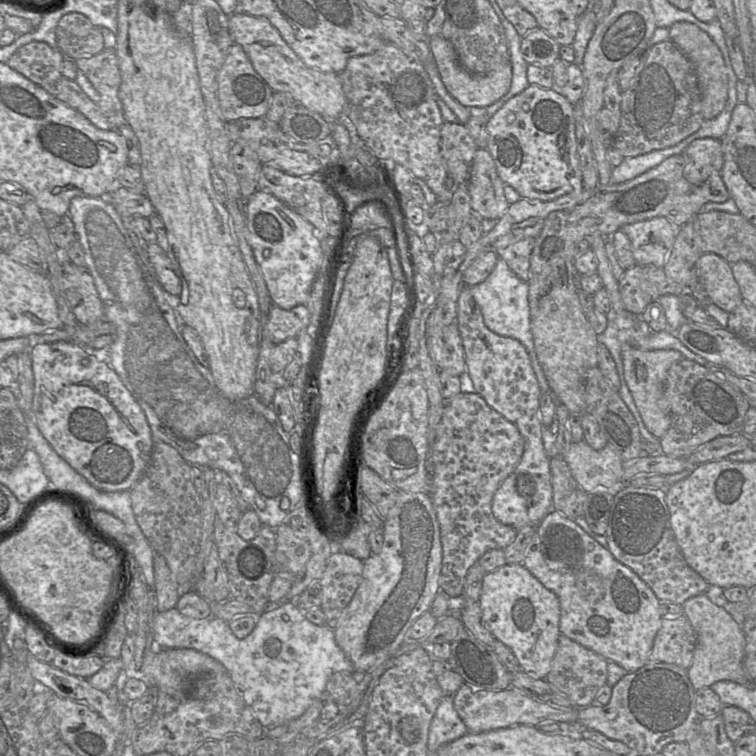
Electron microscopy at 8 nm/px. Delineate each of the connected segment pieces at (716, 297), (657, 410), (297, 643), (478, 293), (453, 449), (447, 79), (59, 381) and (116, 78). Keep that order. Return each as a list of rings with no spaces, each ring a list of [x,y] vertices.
[[[703,253],[696,262],[698,280],[713,304],[731,313],[744,300],[731,264],[714,253]]]
[[[623,344],[621,357],[624,379],[641,418],[647,429],[660,439],[671,424],[669,413],[666,410],[666,401],[663,397],[667,372],[671,366],[685,358],[676,350],[645,351],[628,344]]]
[[[285,601],[277,608],[266,608],[259,616],[253,631],[245,638],[237,638],[228,626],[228,623],[215,616],[205,619],[194,619],[182,615],[176,608],[165,612],[157,612],[153,619],[153,640],[157,649],[193,649],[209,655],[217,660],[229,674],[234,684],[242,693],[245,703],[252,711],[254,717],[263,725],[266,730],[285,725],[290,721],[300,717],[309,708],[315,699],[321,697],[325,692],[327,682],[335,673],[355,673],[354,666],[350,659],[345,655],[335,642],[334,629],[327,625],[316,625],[310,622],[303,614],[302,609],[298,608],[293,602]]]
[[[498,259],[495,268],[483,282],[470,287],[470,292],[481,310],[485,325],[500,336],[518,340],[526,348],[541,392],[550,393],[551,387],[535,351],[528,291],[527,282],[519,278],[502,259]]]
[[[460,392],[443,400],[443,411],[431,442],[426,468],[430,477],[431,497],[440,526],[442,568],[440,592],[449,598],[461,597],[469,569],[491,550],[504,550],[517,536],[517,530],[499,522],[492,513],[492,499],[501,483],[522,458],[525,440],[518,427],[491,408],[476,392]]]
[[[440,36],[431,37],[428,46],[444,86],[460,104],[466,107],[485,107],[498,101],[509,91],[512,81],[510,52],[501,69],[486,74],[473,74],[468,72],[459,63],[455,48],[447,39]]]
[[[58,341],[31,346],[35,424],[55,452],[92,486],[104,492],[129,491],[141,478],[151,456],[154,439],[144,412],[117,373],[77,344]]]
[[[115,50],[76,59],[77,68],[87,77],[99,94],[97,103],[113,130],[127,124],[122,102],[119,97],[121,72]]]

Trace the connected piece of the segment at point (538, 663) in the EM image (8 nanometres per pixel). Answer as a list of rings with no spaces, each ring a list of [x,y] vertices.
[[[507,564],[485,575],[479,604],[486,628],[513,652],[522,671],[534,679],[545,680],[561,635],[558,597],[523,564]]]

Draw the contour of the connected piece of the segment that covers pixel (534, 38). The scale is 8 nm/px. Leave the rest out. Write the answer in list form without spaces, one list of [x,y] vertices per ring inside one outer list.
[[[537,27],[521,38],[520,51],[528,65],[551,68],[559,59],[560,46],[543,29]]]

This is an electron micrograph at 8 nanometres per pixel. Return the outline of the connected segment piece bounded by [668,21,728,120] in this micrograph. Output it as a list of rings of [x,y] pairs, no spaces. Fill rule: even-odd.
[[[676,22],[669,28],[670,41],[683,51],[695,66],[701,92],[701,111],[705,120],[716,117],[728,98],[728,77],[723,55],[711,37],[690,22]]]

